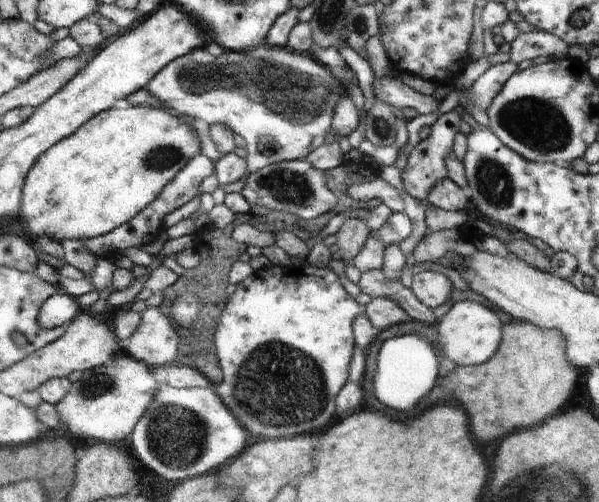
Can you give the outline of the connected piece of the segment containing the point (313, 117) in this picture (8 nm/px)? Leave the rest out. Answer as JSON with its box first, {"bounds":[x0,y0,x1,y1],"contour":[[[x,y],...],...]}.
{"bounds":[145,43,345,172],"contour":[[[263,43],[248,52],[227,50],[217,57],[207,53],[204,47],[196,49],[167,64],[146,85],[145,91],[165,107],[185,113],[193,119],[203,119],[210,125],[229,126],[247,142],[246,162],[249,172],[254,172],[277,162],[303,160],[314,149],[322,147],[331,129],[334,109],[345,93],[343,82],[339,79],[339,73],[331,69],[331,65],[323,64],[312,54]]]}

